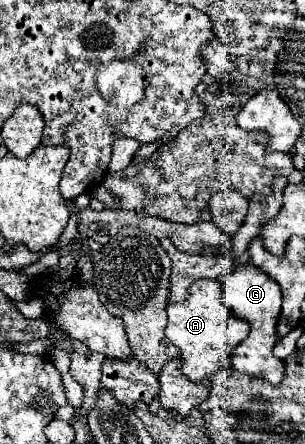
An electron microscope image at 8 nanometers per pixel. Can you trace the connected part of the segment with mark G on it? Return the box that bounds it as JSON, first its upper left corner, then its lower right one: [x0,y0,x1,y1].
[223,263,285,385]

